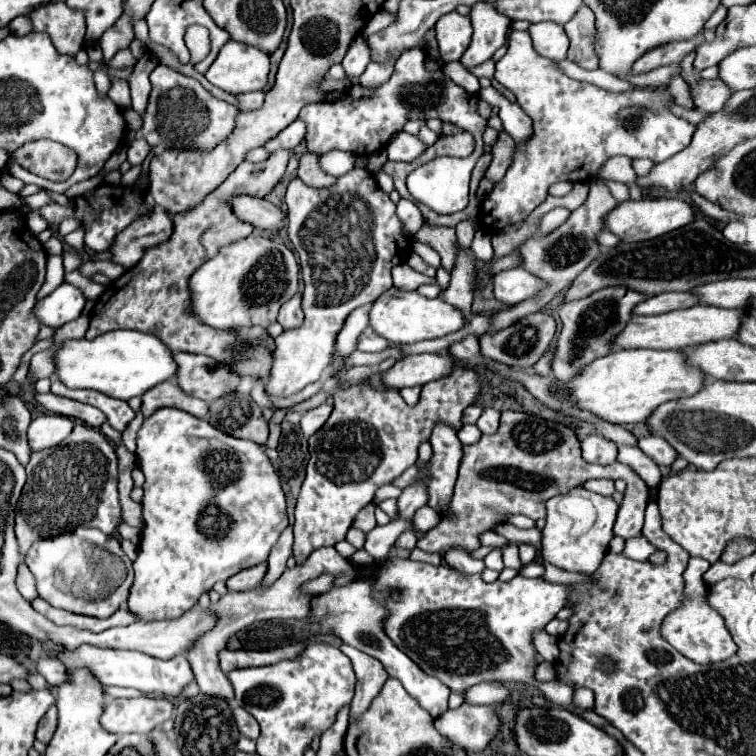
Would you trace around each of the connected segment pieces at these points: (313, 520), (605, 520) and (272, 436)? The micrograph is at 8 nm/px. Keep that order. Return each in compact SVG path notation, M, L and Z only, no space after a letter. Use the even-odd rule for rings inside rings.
M460 366L450 376L424 384L414 408L396 390L372 390L368 386L336 390L334 410L328 422L308 440L310 460L296 502L294 522L296 564L306 562L320 546L334 546L344 540L358 510L372 502L376 488L390 484L406 468L416 464L418 446L430 438L436 422L446 422L460 430L462 412L474 404L478 392L480 378L476 372Z
M582 486L570 490L568 494L554 496L546 502L546 526L542 530L542 548L540 554L542 558L562 570L572 570L572 572L584 572L592 574L598 570L602 564L602 558L606 556L608 542L612 540L614 532L614 522L616 522L616 512L618 504L612 498L594 494ZM592 510L596 512L596 518L592 520Z
M269 421L268 424L269 424L269 437L266 444L264 444L264 448L276 449L281 436L281 427L280 424L275 424L271 421Z

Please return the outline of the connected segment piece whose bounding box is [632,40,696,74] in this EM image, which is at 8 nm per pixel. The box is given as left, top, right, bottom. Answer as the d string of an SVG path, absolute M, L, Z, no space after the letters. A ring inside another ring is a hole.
M694 40L670 42L670 44L664 44L664 46L658 46L658 48L646 52L640 60L634 62L632 74L644 74L644 72L650 72L650 70L660 68L660 66L678 64L678 62L682 62L682 58L684 58L686 54L690 54L694 48L696 48Z

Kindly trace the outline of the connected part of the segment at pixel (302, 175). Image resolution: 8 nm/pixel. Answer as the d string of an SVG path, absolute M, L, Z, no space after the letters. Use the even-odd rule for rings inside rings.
M306 152L304 156L300 156L300 166L298 166L298 178L312 186L312 188L328 188L336 182L334 176L326 174L320 170L318 166L318 156L312 152Z

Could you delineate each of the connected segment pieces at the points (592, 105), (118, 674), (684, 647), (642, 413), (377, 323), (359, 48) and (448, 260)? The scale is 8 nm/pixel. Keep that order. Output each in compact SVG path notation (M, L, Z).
M512 30L508 36L508 52L504 54L502 60L496 62L496 74L494 78L508 90L514 92L518 104L524 108L524 112L532 118L534 122L534 134L520 142L514 154L514 162L508 168L506 176L494 186L494 190L484 198L482 210L480 210L480 222L482 228L490 234L500 232L502 228L522 222L528 218L528 214L540 206L546 196L548 188L554 182L584 182L592 180L594 174L600 170L600 166L612 158L612 156L628 156L628 158L650 158L652 162L662 162L668 160L670 156L678 154L684 150L692 134L696 130L694 124L676 118L670 110L668 104L672 102L670 94L666 88L640 88L640 90L630 90L630 92L608 92L598 86L592 86L588 82L578 82L562 74L552 60L542 58L532 42L528 32Z
M80 646L74 652L52 652L50 656L56 656L64 662L66 668L82 668L88 666L92 674L104 684L104 686L130 686L144 694L156 694L156 696L180 696L182 690L194 682L192 668L184 654L178 654L170 660L158 660L154 656L136 652L136 650L102 650L96 646Z
M690 558L684 577L684 600L682 606L668 614L668 618L660 626L662 638L666 638L680 654L686 658L700 662L700 664L714 664L728 660L736 654L736 644L724 626L724 618L706 602L706 584L702 580L702 574L710 568L710 564L704 558Z
M618 350L586 366L572 382L566 382L568 394L578 408L596 414L614 424L646 422L650 414L664 402L682 396L694 396L704 386L704 374L686 366L686 354L680 350Z
M390 288L380 298L374 300L374 306L370 310L370 326L376 330L376 334L384 336L390 342L398 344L414 344L420 340L432 340L442 338L446 334L452 334L460 330L466 324L466 316L448 302L442 302L442 298L424 298L418 292L404 292L398 288Z
M358 34L356 40L354 40L354 44L350 44L350 50L346 52L346 56L342 60L342 66L346 70L346 76L352 80L352 84L358 84L356 78L366 70L368 62L370 62L368 44L362 38L362 34Z
M424 224L418 232L418 240L434 248L442 256L442 266L446 272L452 272L456 262L456 230L454 228L436 228Z

